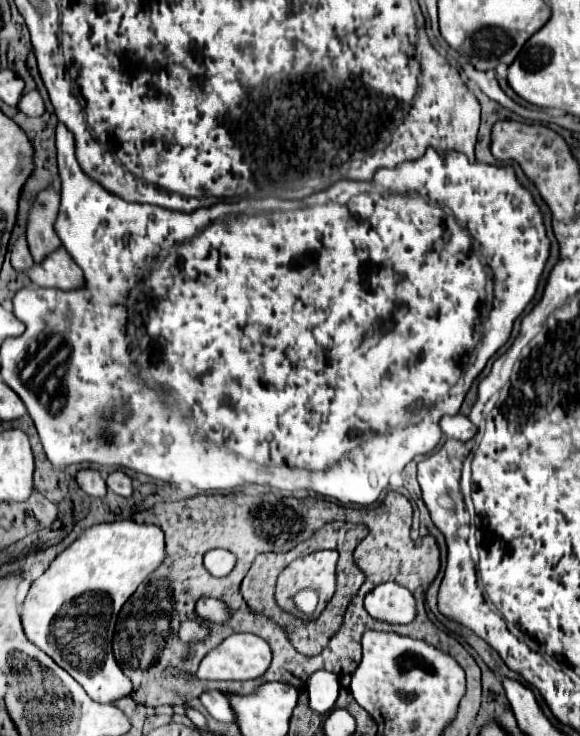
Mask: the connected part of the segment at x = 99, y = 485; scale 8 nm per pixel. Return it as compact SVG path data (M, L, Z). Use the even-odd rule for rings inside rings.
M85 468L85 470L79 470L77 472L77 482L79 486L93 498L99 498L99 496L105 496L105 480L101 476L101 472L97 470L91 470L91 468Z

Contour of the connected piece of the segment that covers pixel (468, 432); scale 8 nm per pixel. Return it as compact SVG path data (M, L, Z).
M463 414L443 416L441 418L441 430L447 438L455 438L455 440L471 440L477 432L475 424Z

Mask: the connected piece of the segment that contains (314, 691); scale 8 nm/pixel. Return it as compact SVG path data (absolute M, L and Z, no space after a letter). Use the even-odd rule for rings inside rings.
M319 670L315 674L309 676L307 680L307 690L309 690L309 700L311 700L311 708L319 714L325 716L339 694L339 678L333 672L327 670Z

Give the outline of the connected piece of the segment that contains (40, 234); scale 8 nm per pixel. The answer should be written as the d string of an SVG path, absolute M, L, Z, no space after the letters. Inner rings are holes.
M53 188L39 192L27 224L27 244L35 262L41 262L51 252L61 248L55 232L55 216L59 212L59 194Z

